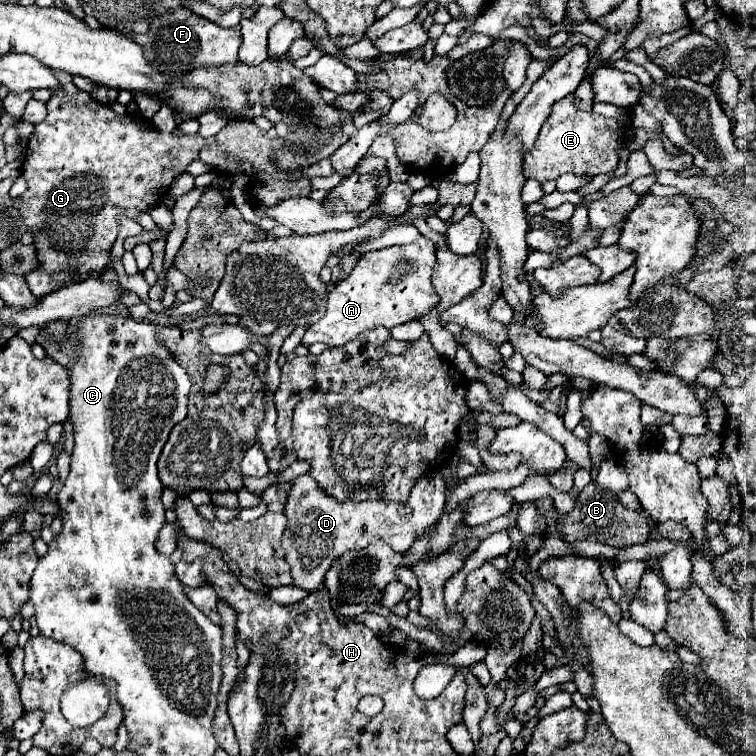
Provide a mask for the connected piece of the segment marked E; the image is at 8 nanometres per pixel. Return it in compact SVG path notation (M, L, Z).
M574 93L556 101L552 105L552 111L550 111L546 123L540 129L534 151L530 151L530 155L526 155L523 159L524 177L544 183L550 179L558 179L564 173L594 177L600 173L614 171L620 161L618 149L624 149L628 143L628 137L630 137L630 133L626 133L630 127L628 109L622 107L620 113L622 113L624 121L604 119L604 117L596 115L594 111L584 111L576 105Z

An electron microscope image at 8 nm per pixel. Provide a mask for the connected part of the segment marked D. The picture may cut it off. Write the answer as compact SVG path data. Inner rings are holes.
M438 471L424 475L418 479L414 489L406 499L406 507L412 509L410 515L396 515L396 503L382 501L366 501L366 503L338 503L314 483L308 475L300 475L292 481L292 491L284 513L288 517L288 527L282 535L284 557L290 565L292 585L312 593L322 587L324 573L330 569L330 563L348 549L362 549L366 543L382 537L388 545L394 545L398 551L404 551L414 543L414 539L424 533L430 525L438 521L442 513L442 479L438 479Z

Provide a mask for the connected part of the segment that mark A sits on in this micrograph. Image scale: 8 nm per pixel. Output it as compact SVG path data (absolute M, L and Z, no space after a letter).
M420 237L410 245L392 245L360 255L352 273L330 291L324 319L306 329L302 345L322 341L328 347L342 347L370 329L392 329L412 319L420 319L438 303L438 295L430 283L434 263L436 249L426 237Z

